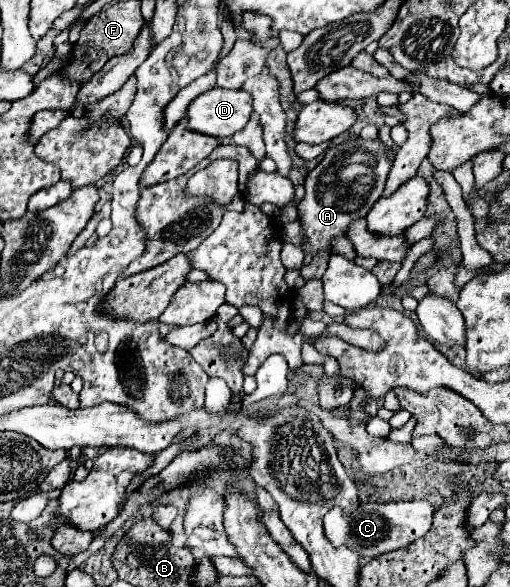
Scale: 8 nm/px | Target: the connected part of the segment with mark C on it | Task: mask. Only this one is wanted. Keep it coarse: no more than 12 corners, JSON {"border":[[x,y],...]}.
{"border":[[360,502],[324,516],[324,536],[364,558],[432,526],[428,502]]}

